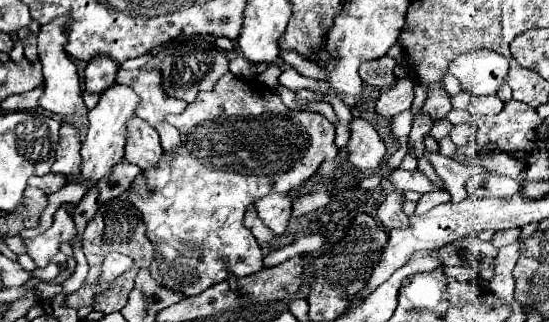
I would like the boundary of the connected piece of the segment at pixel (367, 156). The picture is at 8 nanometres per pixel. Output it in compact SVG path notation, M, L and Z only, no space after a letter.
M353 119L349 123L349 141L347 141L347 151L349 151L349 161L353 163L355 169L369 173L375 171L385 157L385 145L377 131L373 129L371 123L365 119Z

